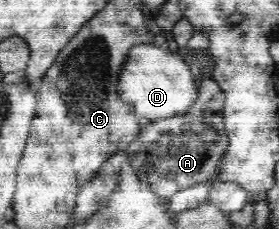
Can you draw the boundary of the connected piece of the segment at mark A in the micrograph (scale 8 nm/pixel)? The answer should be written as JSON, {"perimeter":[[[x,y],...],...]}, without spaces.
{"perimeter":[[[200,72],[200,98],[184,114],[157,119],[145,128],[141,139],[126,151],[127,164],[136,179],[152,190],[160,201],[168,201],[178,188],[192,187],[221,178],[229,149],[228,131],[224,123],[224,92],[211,72]]]}

